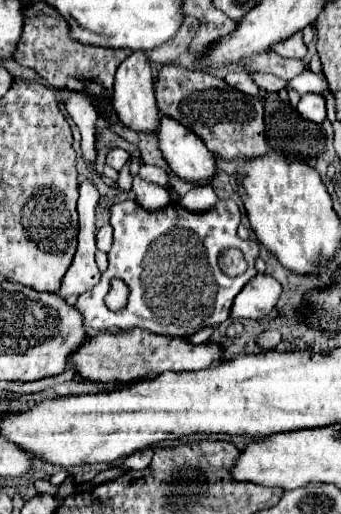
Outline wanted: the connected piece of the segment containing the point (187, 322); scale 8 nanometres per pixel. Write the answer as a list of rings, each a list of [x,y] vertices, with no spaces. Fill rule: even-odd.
[[[127,199],[111,207],[109,223],[113,227],[113,247],[109,251],[109,267],[101,275],[101,283],[93,287],[93,291],[81,293],[75,303],[75,309],[83,317],[83,325],[89,329],[105,331],[105,329],[145,327],[151,333],[159,333],[159,335],[189,337],[203,327],[221,325],[229,317],[235,295],[243,289],[243,285],[249,279],[257,275],[255,259],[259,257],[259,243],[243,241],[237,237],[241,211],[233,199],[221,199],[205,213],[191,213],[177,205],[169,205],[159,211],[145,211],[133,199]],[[229,247],[239,247],[249,263],[249,269],[239,277],[227,277],[217,267],[217,255]],[[155,261],[171,261],[167,267],[169,271],[163,269],[165,283],[161,285],[151,281],[151,275],[157,269]],[[175,277],[177,277],[175,281],[177,285],[171,283]],[[111,279],[121,279],[129,287],[129,299],[125,311],[119,313],[109,311],[103,301],[105,295],[109,293]],[[179,281],[181,281],[181,291],[177,291]],[[163,291],[175,297],[177,305],[155,307],[153,295],[163,295]]]

